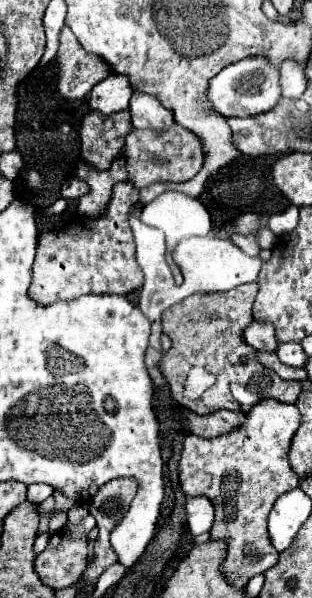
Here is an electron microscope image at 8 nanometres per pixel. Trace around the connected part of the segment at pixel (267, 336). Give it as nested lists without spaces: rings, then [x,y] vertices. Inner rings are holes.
[[[252,320],[248,324],[248,328],[244,330],[244,340],[252,348],[264,350],[264,352],[274,352],[276,344],[278,344],[276,336],[274,336],[274,326],[268,322],[258,322],[258,320]]]

